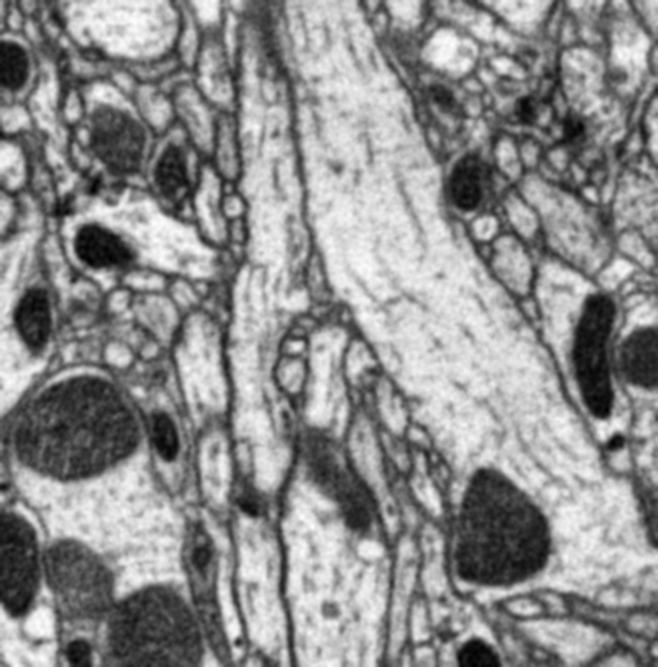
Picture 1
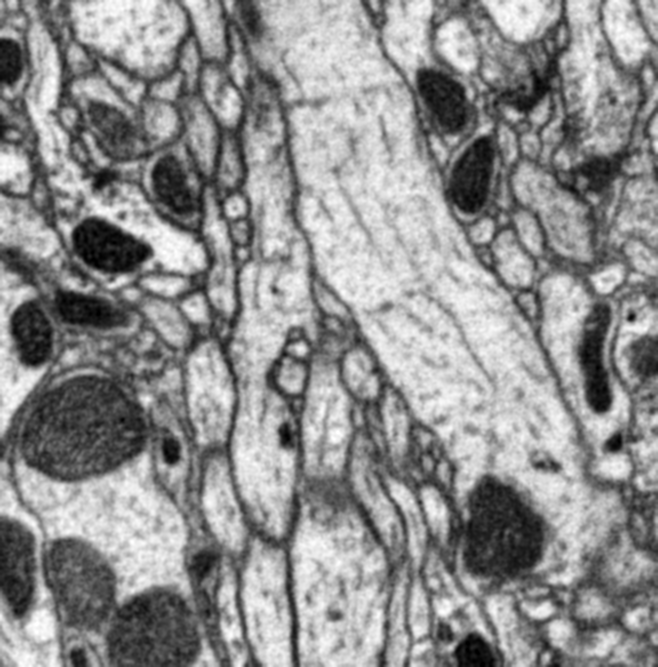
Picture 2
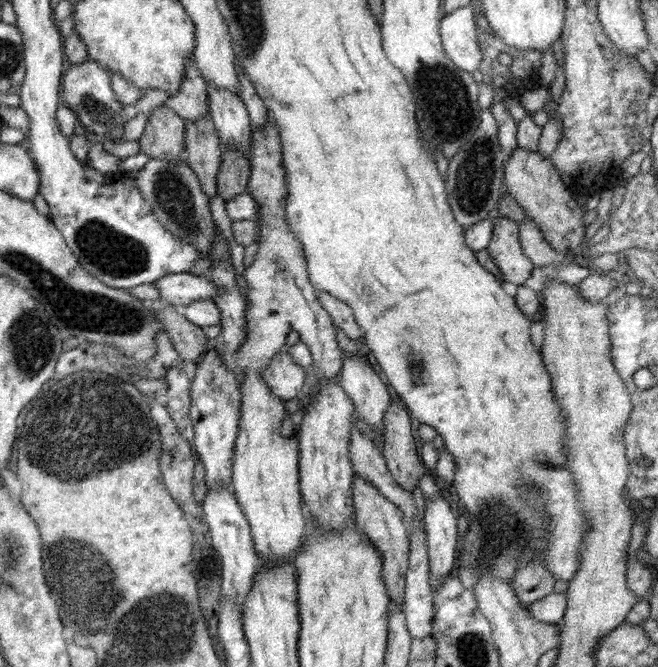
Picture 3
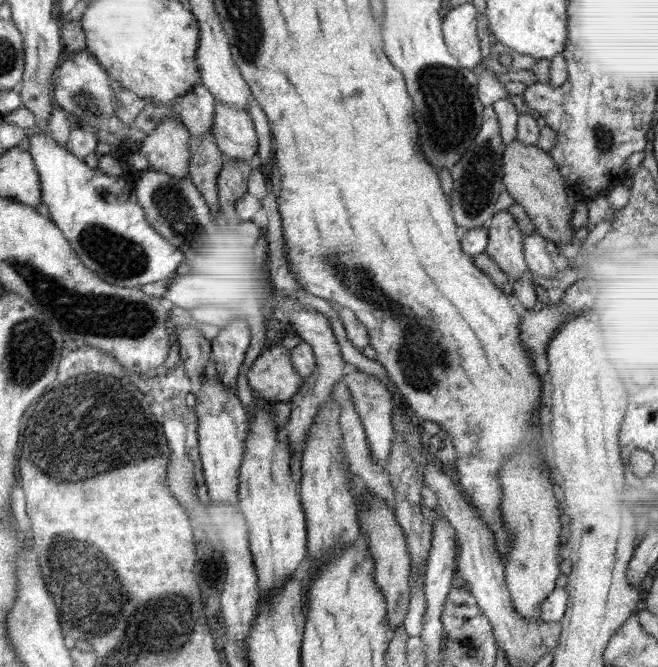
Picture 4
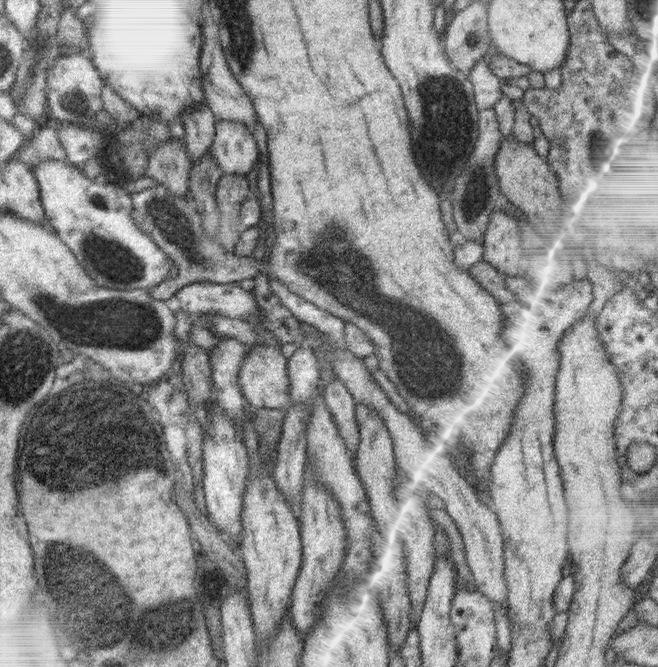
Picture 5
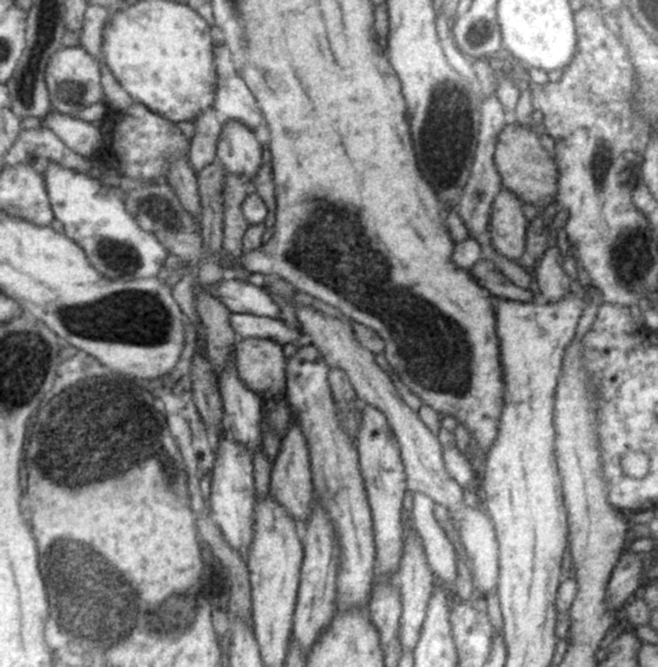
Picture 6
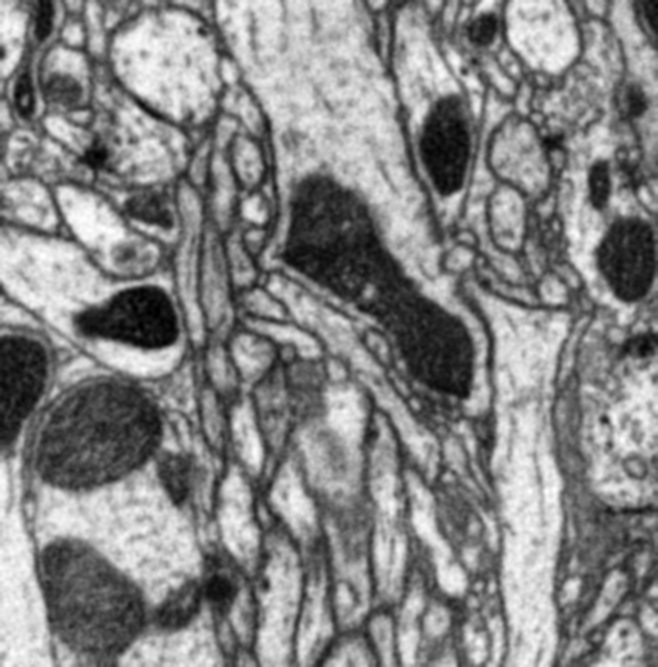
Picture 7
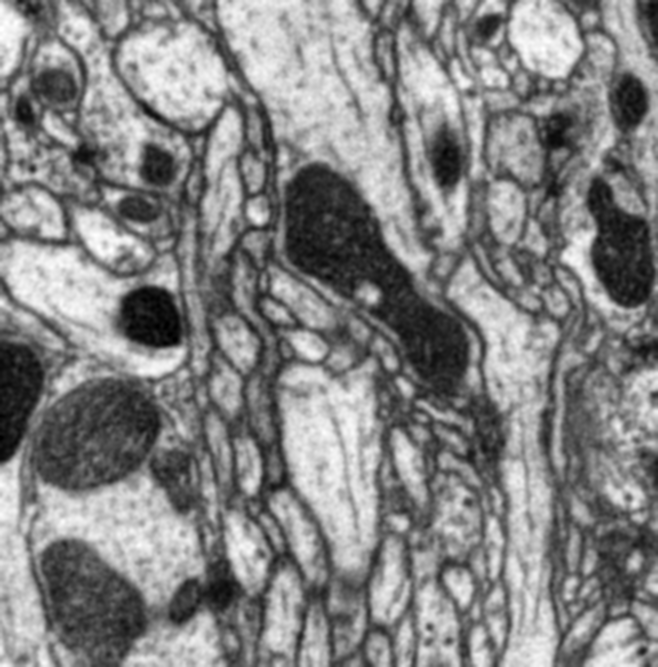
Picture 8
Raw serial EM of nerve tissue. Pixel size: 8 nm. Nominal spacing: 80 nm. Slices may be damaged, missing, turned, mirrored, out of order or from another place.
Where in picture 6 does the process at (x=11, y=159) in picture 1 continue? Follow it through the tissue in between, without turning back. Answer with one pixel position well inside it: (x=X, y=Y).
(x=21, y=191)

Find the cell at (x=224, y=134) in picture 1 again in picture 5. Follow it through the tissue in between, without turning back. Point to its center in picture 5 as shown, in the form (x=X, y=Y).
(x=232, y=192)

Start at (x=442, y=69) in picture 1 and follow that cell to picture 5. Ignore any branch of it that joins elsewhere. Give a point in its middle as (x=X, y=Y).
(x=466, y=38)

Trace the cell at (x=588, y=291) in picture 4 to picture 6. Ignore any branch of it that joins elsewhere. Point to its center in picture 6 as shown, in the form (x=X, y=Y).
(x=524, y=496)

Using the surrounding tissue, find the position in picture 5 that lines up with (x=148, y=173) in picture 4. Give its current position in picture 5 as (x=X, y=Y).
(x=145, y=179)

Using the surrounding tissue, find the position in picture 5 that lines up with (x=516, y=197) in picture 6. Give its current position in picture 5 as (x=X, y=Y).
(x=513, y=203)

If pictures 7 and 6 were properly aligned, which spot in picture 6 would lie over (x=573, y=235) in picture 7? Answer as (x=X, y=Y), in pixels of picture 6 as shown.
(x=573, y=235)

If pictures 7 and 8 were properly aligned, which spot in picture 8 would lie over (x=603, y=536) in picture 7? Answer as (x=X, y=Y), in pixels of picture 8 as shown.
(x=603, y=536)

